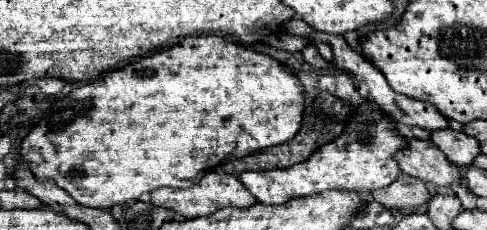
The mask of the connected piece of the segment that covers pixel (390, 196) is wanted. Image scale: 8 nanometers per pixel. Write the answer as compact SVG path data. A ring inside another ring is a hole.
M399 175L399 179L391 183L391 187L373 191L371 195L377 203L381 203L387 209L421 207L431 199L427 185L421 179L415 179L411 175Z

